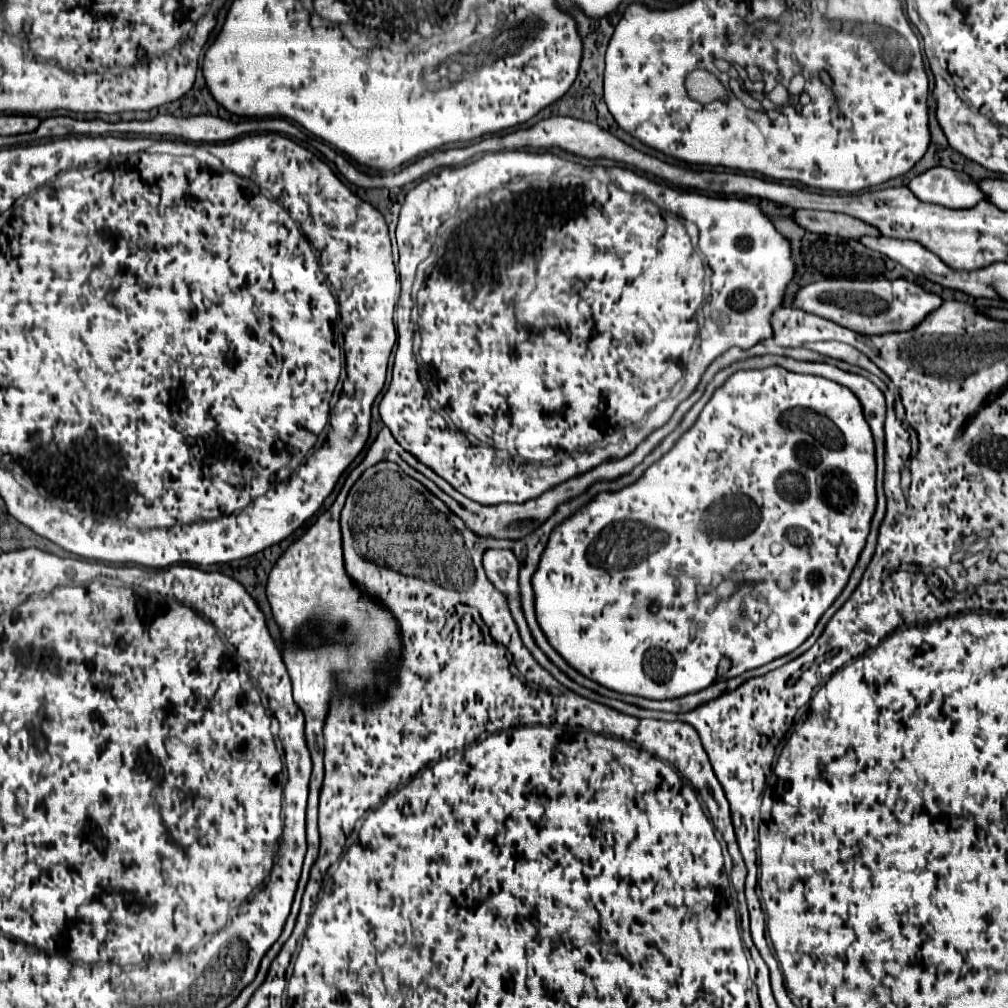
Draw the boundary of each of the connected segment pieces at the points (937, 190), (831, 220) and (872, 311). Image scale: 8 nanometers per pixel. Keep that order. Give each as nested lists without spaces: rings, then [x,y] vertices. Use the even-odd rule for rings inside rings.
[[[947,167],[927,169],[913,177],[907,187],[919,201],[951,209],[967,209],[985,199],[985,195],[977,189],[977,183],[967,173]]]
[[[797,209],[793,213],[793,221],[811,233],[837,235],[837,237],[845,237],[845,239],[859,239],[863,235],[879,235],[879,231],[875,231],[875,227],[871,227],[855,217],[843,215],[843,213]]]
[[[825,279],[797,289],[793,297],[793,307],[807,313],[835,321],[847,329],[855,329],[867,335],[881,335],[887,331],[909,331],[919,323],[929,311],[939,307],[941,297],[925,291],[917,283],[905,279],[877,279],[877,281],[851,281],[851,279]]]

